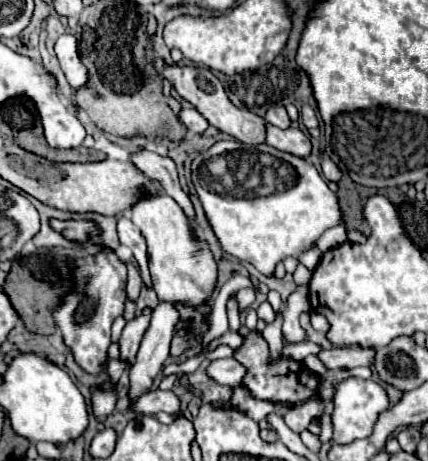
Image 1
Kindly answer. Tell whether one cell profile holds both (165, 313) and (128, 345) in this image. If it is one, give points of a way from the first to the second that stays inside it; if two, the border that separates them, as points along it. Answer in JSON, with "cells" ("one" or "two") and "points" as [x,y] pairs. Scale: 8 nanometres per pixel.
{"cells":"two","points":[[130,365],[132,365],[132,363],[135,361],[137,352],[139,351],[141,345],[141,340],[143,339],[144,333],[147,331],[152,312]]}

